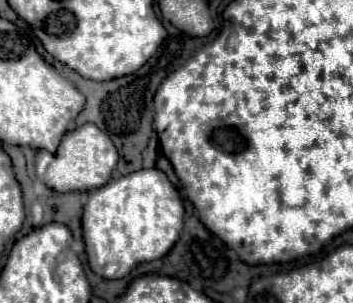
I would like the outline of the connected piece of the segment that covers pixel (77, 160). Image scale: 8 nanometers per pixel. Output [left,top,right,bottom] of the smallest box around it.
[35,123,117,191]

